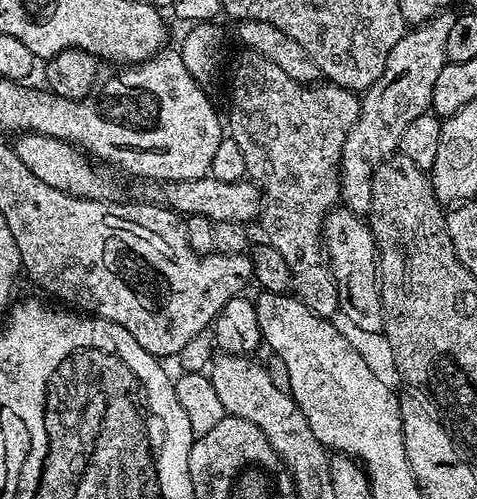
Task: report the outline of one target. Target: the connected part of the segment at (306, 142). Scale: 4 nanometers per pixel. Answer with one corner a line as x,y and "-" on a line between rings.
247,49
242,53
234,66
235,78
230,82
229,137
240,146
246,173
262,191
260,223
266,233
265,241
288,263
293,293
316,316
333,319
340,310
338,285
324,253
324,223
327,213
340,202
340,156
344,152
344,140
348,140
348,132
352,132
352,124
360,116
362,103
355,91
333,84
298,83
256,51

